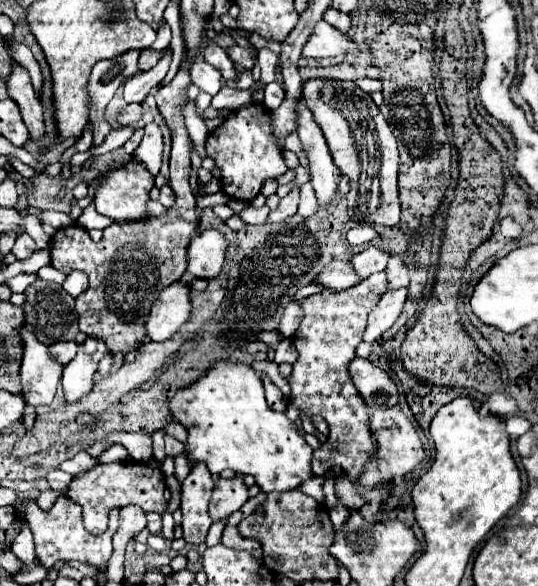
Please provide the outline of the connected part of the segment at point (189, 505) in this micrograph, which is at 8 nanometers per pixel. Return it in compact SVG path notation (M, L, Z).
M197 463L181 487L181 529L183 539L191 545L205 543L207 531L211 527L211 517L207 513L209 499L213 491L213 479L211 473L203 463Z

